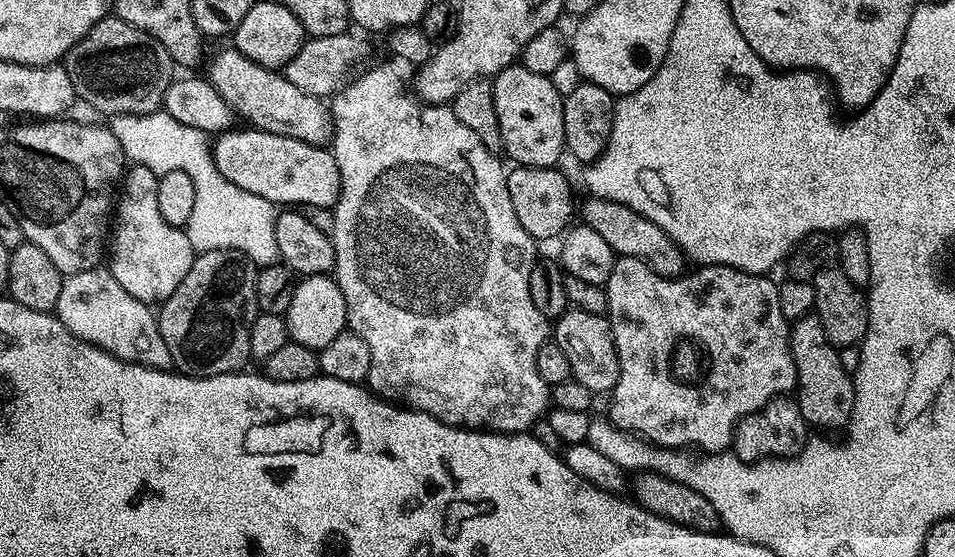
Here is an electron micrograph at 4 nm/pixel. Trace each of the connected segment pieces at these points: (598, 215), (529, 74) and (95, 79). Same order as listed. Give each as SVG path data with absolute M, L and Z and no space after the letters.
M588 198L585 204L583 201L582 216L583 212L583 223L586 227L590 230L598 230L598 234L602 234L602 238L606 238L606 242L610 242L612 251L617 256L638 258L660 276L669 278L679 277L685 271L685 253L681 252L680 247L668 237L666 230L662 230L662 226L658 226L647 220L642 214L638 214L627 204L619 204L603 198Z
M523 63L511 64L504 68L492 80L494 90L494 110L498 114L498 130L503 151L508 151L508 156L517 165L526 168L550 168L559 165L560 155L565 155L564 127L562 126L563 99L554 90L551 79L542 74L534 74L534 70L526 70Z
M109 14L89 30L64 57L62 66L74 82L74 90L81 101L85 100L92 108L105 112L108 118L113 116L145 116L161 111L164 95L174 79L174 65L166 46L150 34L136 28L129 20Z

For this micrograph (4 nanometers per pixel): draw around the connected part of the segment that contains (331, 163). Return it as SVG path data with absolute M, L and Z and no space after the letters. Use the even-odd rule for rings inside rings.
M249 127L248 132L229 130L215 137L212 157L216 159L220 173L234 186L246 190L250 194L258 194L258 198L266 198L277 206L322 206L332 208L340 198L340 171L335 158L327 147L319 148L306 142L298 142L298 138L286 138L278 134L261 132L259 128Z

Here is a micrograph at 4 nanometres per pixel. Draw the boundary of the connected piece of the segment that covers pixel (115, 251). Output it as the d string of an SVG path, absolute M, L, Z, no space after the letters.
M132 164L122 177L122 187L118 192L118 203L114 208L114 227L110 232L110 271L113 278L130 294L133 300L141 300L146 306L156 306L170 298L178 290L178 282L190 274L194 259L194 245L190 242L187 231L170 226L158 210L158 176L141 164Z

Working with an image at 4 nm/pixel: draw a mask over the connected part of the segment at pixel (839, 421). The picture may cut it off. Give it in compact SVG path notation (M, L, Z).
M809 314L791 321L788 345L792 347L792 361L796 367L794 403L802 410L802 418L813 429L843 429L854 406L853 377L842 368L838 351L826 338L820 319Z

